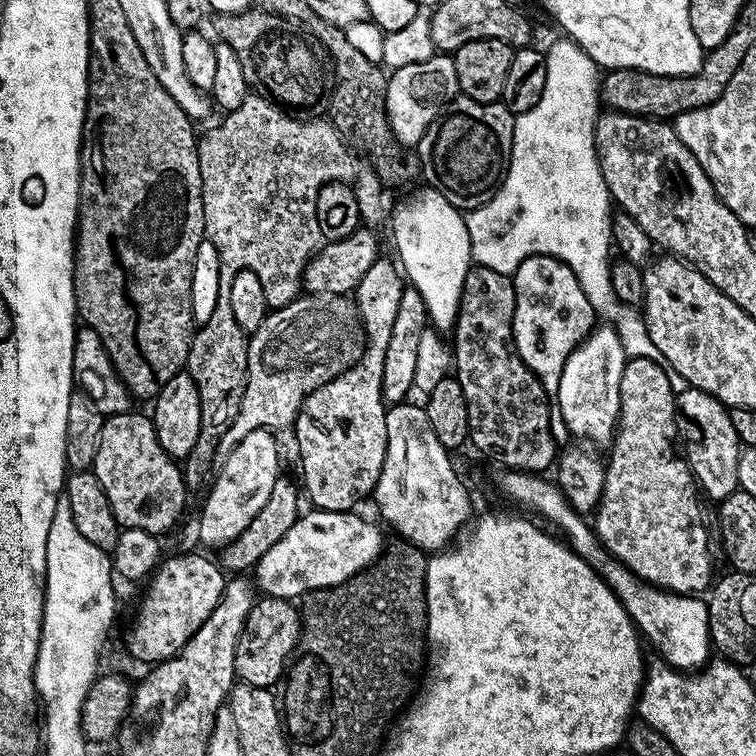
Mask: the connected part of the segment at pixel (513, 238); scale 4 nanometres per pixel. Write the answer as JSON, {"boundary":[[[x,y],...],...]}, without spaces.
{"boundary":[[[559,39],[544,52],[547,58],[546,84],[541,98],[530,110],[514,118],[511,158],[499,187],[482,207],[467,213],[472,259],[479,267],[498,270],[498,274],[507,276],[515,274],[518,266],[531,256],[552,256],[562,261],[570,266],[574,278],[578,278],[578,286],[582,286],[582,294],[586,294],[593,312],[618,334],[625,357],[662,361],[662,350],[654,346],[643,315],[620,301],[618,294],[614,294],[614,286],[610,286],[608,251],[611,253],[614,248],[614,201],[604,182],[594,142],[596,119],[600,114],[600,68],[572,40]]]}

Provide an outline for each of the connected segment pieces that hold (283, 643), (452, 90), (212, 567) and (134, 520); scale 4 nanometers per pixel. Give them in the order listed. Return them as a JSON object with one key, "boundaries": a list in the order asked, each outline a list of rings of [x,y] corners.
{"boundaries":[[[[261,595],[256,603],[252,605],[250,614],[244,623],[242,634],[238,638],[236,647],[236,675],[241,681],[250,686],[271,689],[272,684],[279,685],[294,653],[300,643],[300,630],[302,621],[300,619],[300,608],[291,600],[283,600],[277,596]]],[[[434,54],[426,62],[414,62],[395,69],[388,76],[386,90],[386,114],[394,138],[405,148],[415,149],[426,130],[440,119],[459,92],[458,70],[454,70],[451,55]]],[[[188,552],[185,556],[172,556],[167,560],[168,557],[147,581],[148,589],[140,600],[140,609],[137,610],[136,617],[128,628],[128,652],[134,659],[148,664],[147,666],[155,666],[160,661],[168,660],[180,653],[182,646],[186,646],[186,642],[196,633],[198,626],[202,626],[202,622],[210,618],[214,606],[218,606],[226,583],[225,573],[215,559],[207,560],[196,552]]],[[[139,410],[126,414],[107,417],[102,426],[102,434],[96,451],[94,471],[98,482],[102,482],[102,490],[106,490],[106,498],[110,498],[110,506],[114,510],[114,518],[121,529],[137,528],[153,534],[168,532],[176,524],[176,519],[184,512],[184,474],[181,465],[162,450],[156,437],[156,425],[147,415]]]]}

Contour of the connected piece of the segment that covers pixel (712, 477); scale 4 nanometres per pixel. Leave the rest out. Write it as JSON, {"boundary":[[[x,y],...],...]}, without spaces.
{"boundary":[[[689,386],[676,397],[676,411],[682,417],[682,452],[686,457],[699,491],[713,502],[725,500],[740,487],[738,482],[738,458],[742,445],[730,422],[729,409],[719,400],[702,390]]]}

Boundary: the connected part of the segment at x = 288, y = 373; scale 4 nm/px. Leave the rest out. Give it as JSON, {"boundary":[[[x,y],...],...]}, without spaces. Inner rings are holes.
{"boundary":[[[301,294],[286,306],[271,309],[256,332],[251,333],[247,348],[246,390],[240,399],[234,422],[228,427],[226,434],[222,434],[220,452],[224,454],[234,450],[238,441],[254,430],[291,429],[295,425],[296,415],[304,407],[305,398],[326,382],[338,378],[338,374],[353,368],[360,360],[360,355],[364,353],[364,330],[360,327],[360,315],[356,312],[356,305],[347,295]]]}

